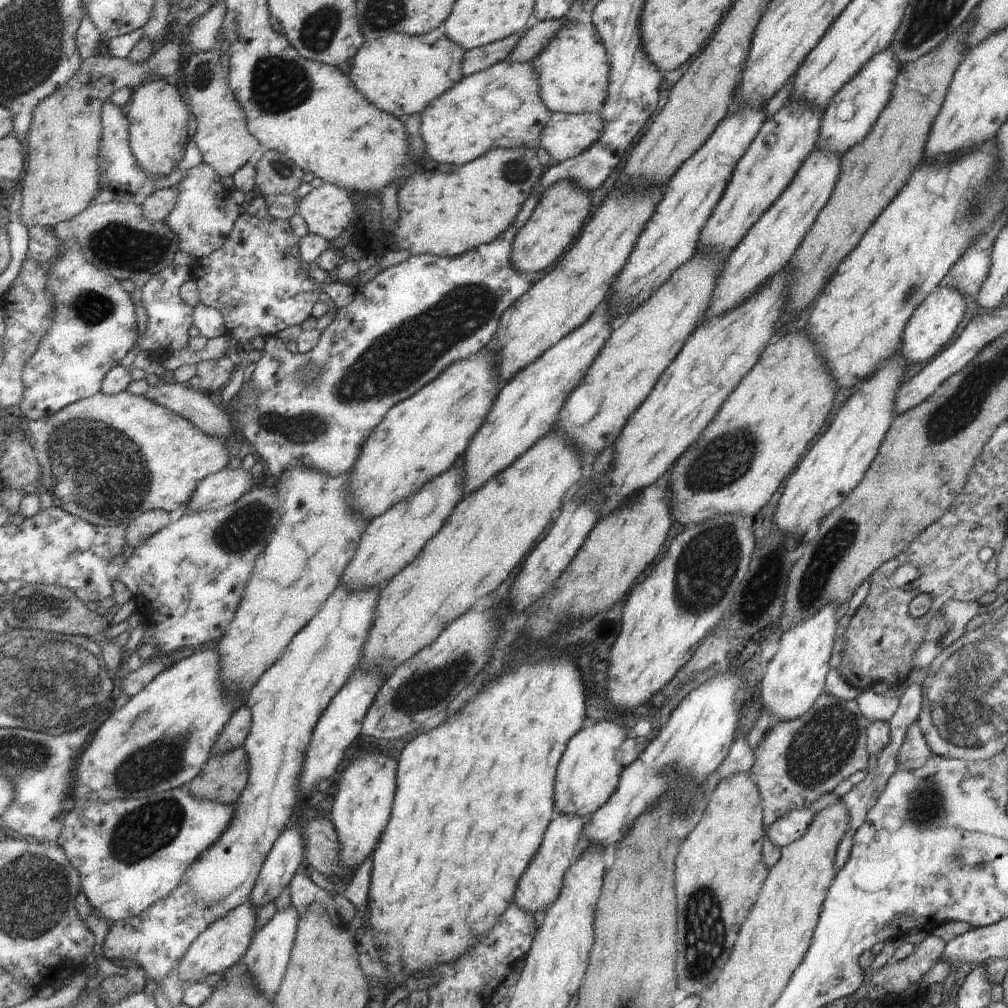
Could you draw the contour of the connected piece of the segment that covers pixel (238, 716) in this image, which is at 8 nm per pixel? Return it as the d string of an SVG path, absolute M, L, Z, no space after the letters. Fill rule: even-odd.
M247 706L241 707L226 725L224 734L214 747L210 758L243 747L246 744L246 738L251 733L252 725L253 714L251 710Z

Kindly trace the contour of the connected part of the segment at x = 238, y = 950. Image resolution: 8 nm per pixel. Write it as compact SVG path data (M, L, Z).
M251 898L247 899L242 906L217 920L200 935L200 938L197 938L188 954L179 963L181 977L186 987L189 984L201 982L209 974L217 973L223 976L225 971L234 968L248 954L258 932L260 916L256 908Z

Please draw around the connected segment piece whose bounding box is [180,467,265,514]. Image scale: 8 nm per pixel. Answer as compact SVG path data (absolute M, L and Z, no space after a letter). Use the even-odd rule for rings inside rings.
M241 467L235 470L226 468L205 478L197 486L186 510L181 511L180 514L219 511L225 506L238 503L246 493L265 480L264 475L260 480L255 481L256 485L253 485L253 478L248 471L242 470Z

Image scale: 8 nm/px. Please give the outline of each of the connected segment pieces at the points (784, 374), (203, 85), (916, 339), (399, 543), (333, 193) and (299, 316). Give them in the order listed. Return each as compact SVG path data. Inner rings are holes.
M805 332L789 334L787 340L769 344L693 446L676 460L671 474L674 520L689 528L725 512L751 517L763 504L767 504L771 494L797 466L805 454L805 446L823 426L836 390L835 380L825 368L819 350Z
M213 50L205 53L194 53L189 58L185 70L186 93L189 94L189 106L195 116L197 127L192 140L203 155L204 163L211 166L221 177L234 176L244 168L252 159L257 159L262 153L262 145L248 130L248 122L240 103L237 103L233 92L229 90L228 73L221 66L221 53Z
M938 287L935 292L928 294L913 311L901 333L898 351L905 362L915 364L933 358L951 340L957 324L961 322L963 312L965 312L965 300L961 298L961 294L957 294L957 290Z
M461 456L460 461L450 470L428 481L418 492L411 494L382 516L373 518L361 540L356 558L344 573L342 583L350 589L369 589L378 585L384 586L395 576L398 576L408 565L411 565L411 562L414 562L421 555L425 546L428 546L428 543L433 538L436 538L437 534L441 533L441 530L452 518L457 506L464 500L466 496L466 479L462 467L465 462L465 456Z
M323 183L298 202L298 214L310 233L335 240L356 218L356 205L343 187Z
M243 213L234 224L228 240L210 256L195 260L192 267L202 303L223 314L227 337L232 342L247 347L248 340L253 340L255 336L275 337L290 327L303 324L313 315L323 290L298 262L301 239L294 234L287 221L273 218L272 222L267 222Z

